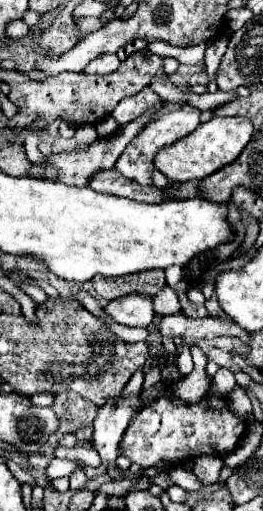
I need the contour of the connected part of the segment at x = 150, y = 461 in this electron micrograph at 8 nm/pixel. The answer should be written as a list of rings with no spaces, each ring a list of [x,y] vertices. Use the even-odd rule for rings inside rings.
[[[168,386],[158,400],[152,400],[132,418],[120,442],[120,456],[126,456],[140,468],[152,468],[160,462],[182,464],[200,454],[228,456],[240,446],[244,434],[246,424],[228,408],[226,398],[206,394],[200,402],[188,404],[178,400]]]

